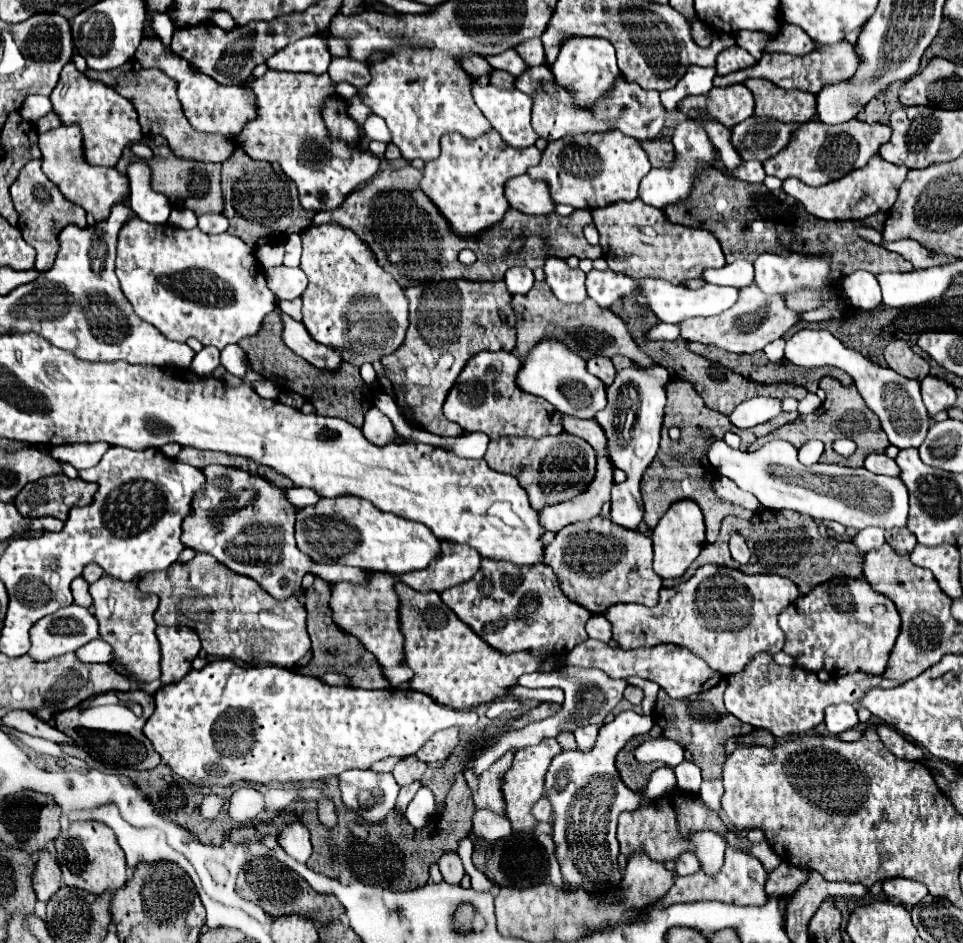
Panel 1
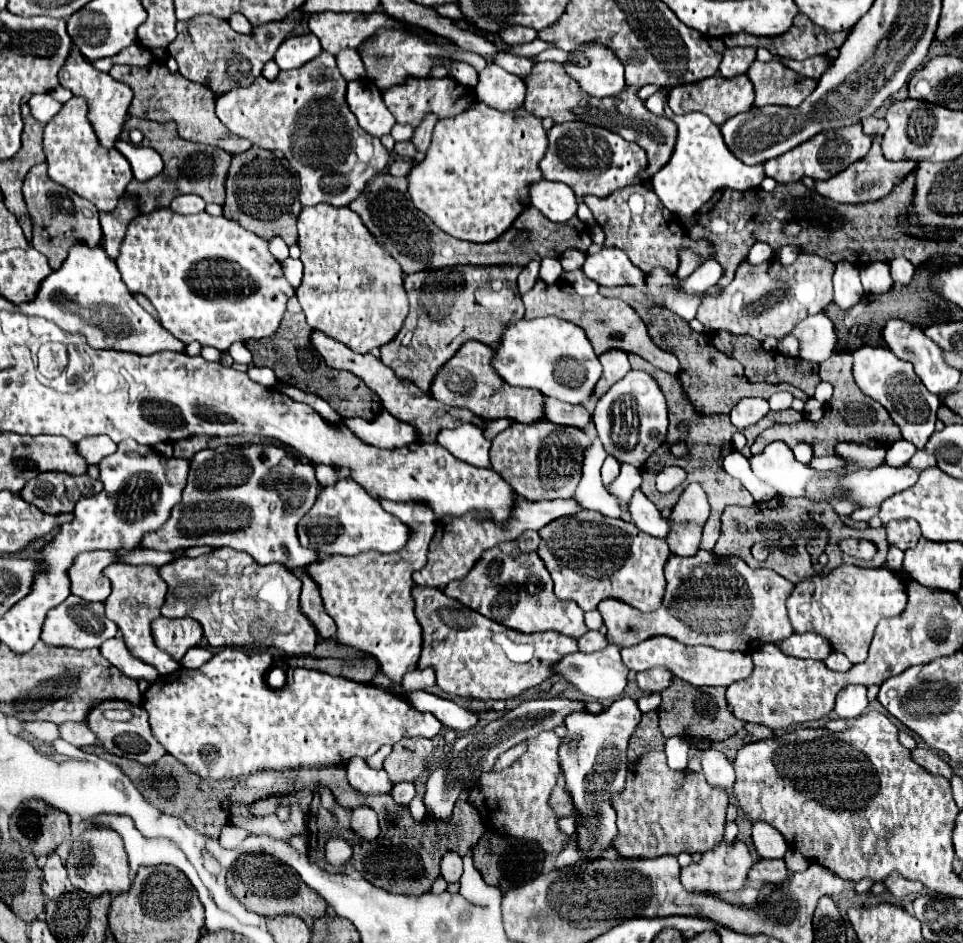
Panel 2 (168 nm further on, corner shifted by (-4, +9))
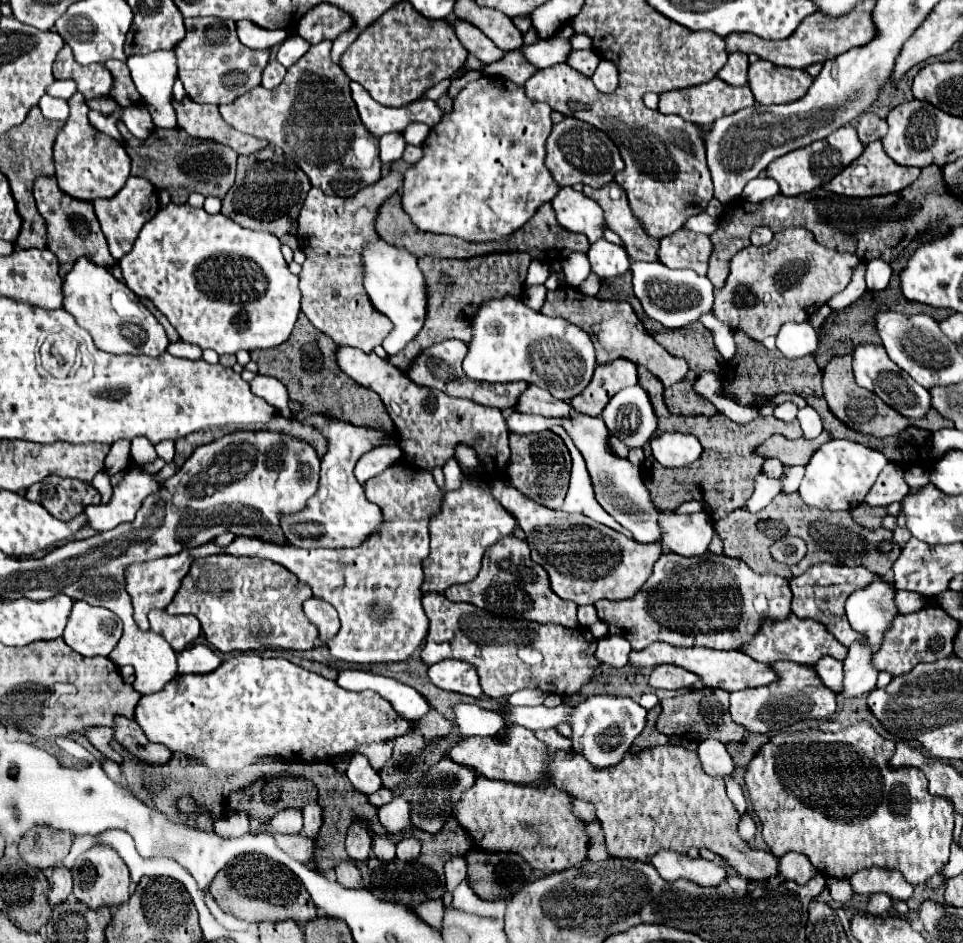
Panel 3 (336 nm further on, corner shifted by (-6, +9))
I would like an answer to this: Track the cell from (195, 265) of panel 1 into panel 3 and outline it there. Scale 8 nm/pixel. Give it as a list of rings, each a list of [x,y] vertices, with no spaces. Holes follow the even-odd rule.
[[[168,203],[140,231],[132,251],[120,259],[124,283],[138,295],[150,299],[172,323],[180,339],[202,349],[214,349],[218,355],[240,349],[270,349],[284,343],[300,313],[298,277],[290,273],[282,257],[278,237],[266,231],[250,231],[224,217],[210,215],[188,203]]]

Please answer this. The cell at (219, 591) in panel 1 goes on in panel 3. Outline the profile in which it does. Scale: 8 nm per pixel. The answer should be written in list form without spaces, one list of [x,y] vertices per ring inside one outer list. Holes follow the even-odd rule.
[[[220,553],[192,563],[166,611],[170,615],[196,615],[206,641],[222,653],[264,649],[308,651],[318,645],[318,629],[302,611],[302,603],[308,597],[312,597],[310,587],[278,563]]]

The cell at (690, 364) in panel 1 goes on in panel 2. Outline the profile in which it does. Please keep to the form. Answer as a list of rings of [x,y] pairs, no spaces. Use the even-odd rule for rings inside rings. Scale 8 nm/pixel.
[[[642,307],[638,309],[638,315],[642,317],[642,321],[646,323],[648,327],[648,335],[650,339],[674,353],[680,361],[680,371],[678,371],[678,379],[682,381],[684,385],[684,391],[688,395],[688,399],[694,403],[694,407],[700,411],[700,413],[730,413],[730,409],[744,397],[764,397],[764,399],[770,399],[772,393],[776,391],[790,391],[794,397],[800,399],[800,395],[804,395],[798,387],[792,387],[788,383],[776,383],[776,385],[770,385],[770,383],[748,383],[748,379],[744,379],[744,369],[740,367],[740,363],[724,353],[720,353],[710,337],[706,337],[704,333],[700,335],[698,331],[692,331],[688,333],[686,329],[686,335],[682,335],[682,323],[678,317],[674,317],[674,313],[670,311],[662,311],[662,309],[656,309],[656,307]]]

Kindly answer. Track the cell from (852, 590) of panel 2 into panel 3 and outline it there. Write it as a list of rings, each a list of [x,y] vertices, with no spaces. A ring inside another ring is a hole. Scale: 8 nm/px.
[[[812,565],[810,569],[806,569],[802,575],[792,577],[790,579],[790,589],[794,593],[792,597],[792,613],[800,619],[814,619],[818,623],[824,623],[824,627],[838,639],[842,641],[846,647],[850,647],[854,641],[862,639],[862,635],[858,635],[844,613],[844,603],[848,599],[848,595],[860,587],[868,587],[872,583],[876,575],[872,571],[868,571],[866,567],[838,567],[838,565]]]

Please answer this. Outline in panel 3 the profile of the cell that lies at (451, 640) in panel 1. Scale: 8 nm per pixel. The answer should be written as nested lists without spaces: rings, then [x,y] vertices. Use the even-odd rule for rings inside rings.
[[[434,593],[424,595],[422,605],[430,621],[422,661],[432,665],[442,659],[460,659],[476,665],[480,685],[490,697],[508,697],[518,689],[540,689],[544,693],[568,697],[580,693],[580,689],[594,679],[596,669],[600,667],[598,659],[594,659],[596,639],[586,627],[562,627],[556,623],[534,623],[524,619],[518,619],[518,625],[514,625],[498,615],[474,607],[472,603],[452,603],[444,595]],[[540,639],[542,663],[522,663],[516,655],[518,647],[534,645]]]

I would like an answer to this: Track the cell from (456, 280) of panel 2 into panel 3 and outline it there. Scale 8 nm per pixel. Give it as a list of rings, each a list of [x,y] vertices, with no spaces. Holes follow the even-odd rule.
[[[506,251],[494,255],[482,255],[476,259],[434,259],[422,257],[418,261],[428,289],[428,313],[424,329],[394,357],[388,361],[398,369],[406,371],[410,367],[414,355],[422,349],[446,341],[446,339],[460,339],[468,343],[470,339],[470,321],[478,307],[490,297],[504,297],[504,295],[520,295],[522,283],[526,279],[526,269],[530,265],[530,255],[522,251]]]

